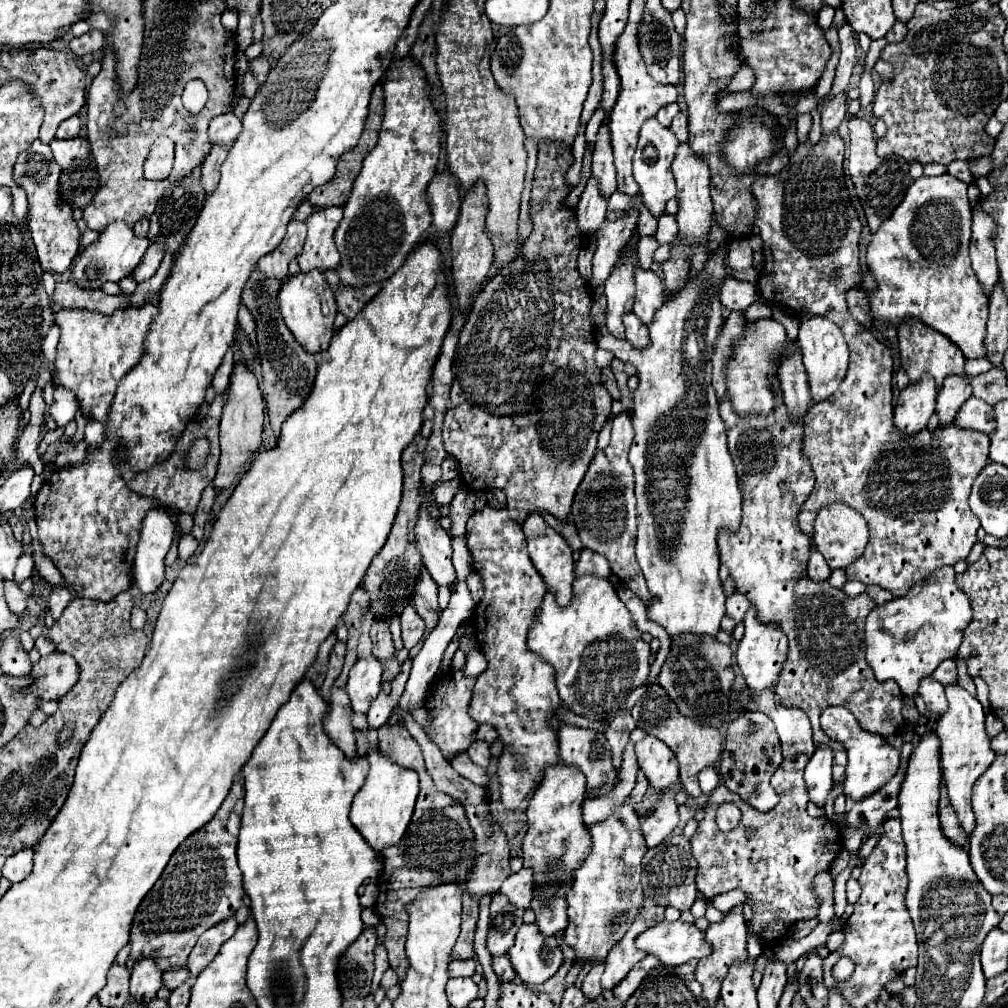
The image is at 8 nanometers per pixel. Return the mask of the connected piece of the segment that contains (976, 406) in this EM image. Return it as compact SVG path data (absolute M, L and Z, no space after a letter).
M970 397L962 405L962 409L958 411L958 417L954 421L962 429L976 429L976 431L990 435L994 431L994 409L990 405L986 405L984 401Z

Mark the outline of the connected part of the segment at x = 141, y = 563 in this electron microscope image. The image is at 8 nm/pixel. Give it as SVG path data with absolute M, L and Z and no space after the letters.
M150 509L142 521L132 577L144 595L154 593L164 579L164 557L174 541L174 527L172 517L164 509Z

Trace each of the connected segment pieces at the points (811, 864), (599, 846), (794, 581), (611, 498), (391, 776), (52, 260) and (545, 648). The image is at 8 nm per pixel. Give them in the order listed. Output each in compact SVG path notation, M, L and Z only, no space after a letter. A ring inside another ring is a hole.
M796 757L794 761L782 761L782 765L772 775L772 783L780 797L780 803L766 813L750 807L736 793L726 789L726 785L720 785L710 795L708 803L704 805L704 809L702 809L704 819L698 823L698 829L690 839L692 853L700 867L700 871L696 875L698 891L706 899L710 899L718 893L732 891L732 889L744 891L748 897L748 903L754 911L752 921L748 923L748 929L754 931L758 935L758 939L764 939L768 933L768 949L774 949L784 939L788 939L792 927L798 921L814 917L814 897L810 897L810 877L814 877L814 873L818 873L818 869L828 869L830 863L834 861L836 853L842 849L842 845L838 845L838 837L834 837L834 831L830 829L830 823L826 825L826 829L822 829L822 821L818 821L818 817L810 817L806 813L806 803L808 803L808 793L806 793L806 785L804 785L806 763L808 763L808 757ZM724 803L734 803L742 811L742 819L740 819L738 827L728 833L722 833L714 819L716 809Z
M622 805L608 819L592 825L590 835L592 851L574 873L574 883L566 897L568 927L562 933L562 941L576 953L574 965L582 967L600 965L638 917L644 901L640 885L642 857L648 851L632 805Z
M778 395L778 409L770 413L770 417L738 417L734 409L730 409L728 397L720 401L720 417L726 425L728 449L734 459L734 467L738 473L738 483L742 491L742 523L738 533L722 531L718 535L720 563L728 567L730 577L734 581L734 591L744 595L754 607L758 621L764 625L776 625L788 635L788 659L782 669L782 677L774 687L776 703L784 707L796 707L806 711L814 729L814 745L830 747L834 753L834 785L840 785L846 777L846 751L838 741L832 741L820 729L820 713L830 705L844 705L854 713L862 729L870 733L878 733L888 739L894 733L902 733L906 721L902 717L902 691L896 683L878 683L872 669L864 659L864 621L870 609L874 609L874 601L860 593L858 597L848 597L840 589L832 587L828 581L812 581L806 573L806 561L810 557L812 539L800 531L798 527L798 509L806 501L808 493L814 489L814 471L810 463L802 457L802 425L790 425L790 417L786 417L786 407L782 405L782 395Z
M620 413L614 417L612 439L604 451L598 451L582 479L574 505L572 505L572 521L578 529L580 541L584 549L600 553L608 559L610 569L626 587L630 587L644 603L650 593L646 589L646 581L642 571L638 569L634 557L634 541L636 541L636 497L634 497L634 475L628 461L628 449L634 437L634 429L630 423L630 413Z
M370 747L370 773L364 787L354 797L350 809L350 821L366 839L366 843L380 853L388 845L398 845L402 841L408 823L414 813L414 803L418 797L418 773L414 769L400 767L390 759L382 757L376 747Z
M34 141L30 149L20 153L14 165L14 181L28 195L28 213L30 213L28 227L42 269L52 273L64 273L78 253L80 231L76 227L76 221L72 219L72 209L66 209L66 205L58 205L58 163L54 161L50 147L40 141Z
M584 575L574 581L574 597L564 609L556 605L554 595L550 591L546 593L538 621L532 625L526 645L532 653L536 653L540 659L554 667L560 699L570 711L590 721L604 721L620 713L632 689L642 685L650 673L650 647L640 639L640 635L642 633L636 629L628 609L612 589L610 581L602 577Z

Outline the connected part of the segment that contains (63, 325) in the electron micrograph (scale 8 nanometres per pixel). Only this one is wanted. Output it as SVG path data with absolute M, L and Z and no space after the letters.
M152 303L118 309L112 315L102 315L86 309L62 309L56 315L56 321L60 325L60 341L54 361L54 383L66 387L76 395L80 409L88 419L96 419L108 425L108 413L118 381L140 363L144 355L144 341L156 315L158 305Z

